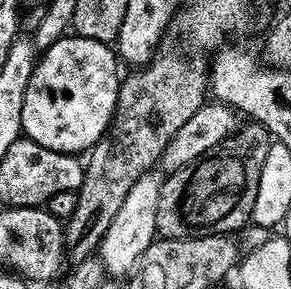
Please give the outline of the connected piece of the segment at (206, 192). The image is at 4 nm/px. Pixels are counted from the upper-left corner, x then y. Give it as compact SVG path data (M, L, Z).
M250 121L239 126L232 137L220 141L220 145L208 149L196 161L184 165L184 169L167 174L158 190L160 201L156 209L158 235L163 239L199 239L205 235L230 235L241 232L251 222L252 205L256 205L256 185L260 185L260 165L268 157L272 136L261 123Z

